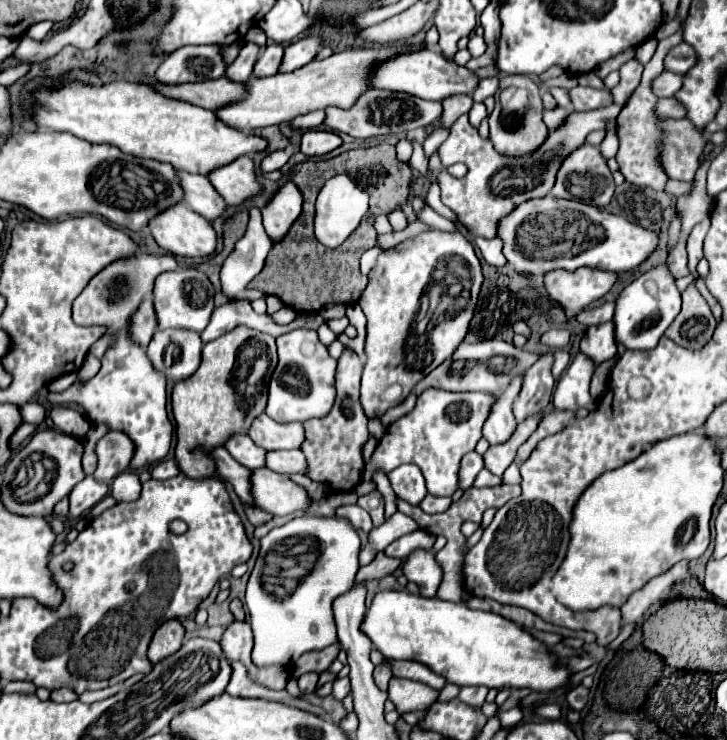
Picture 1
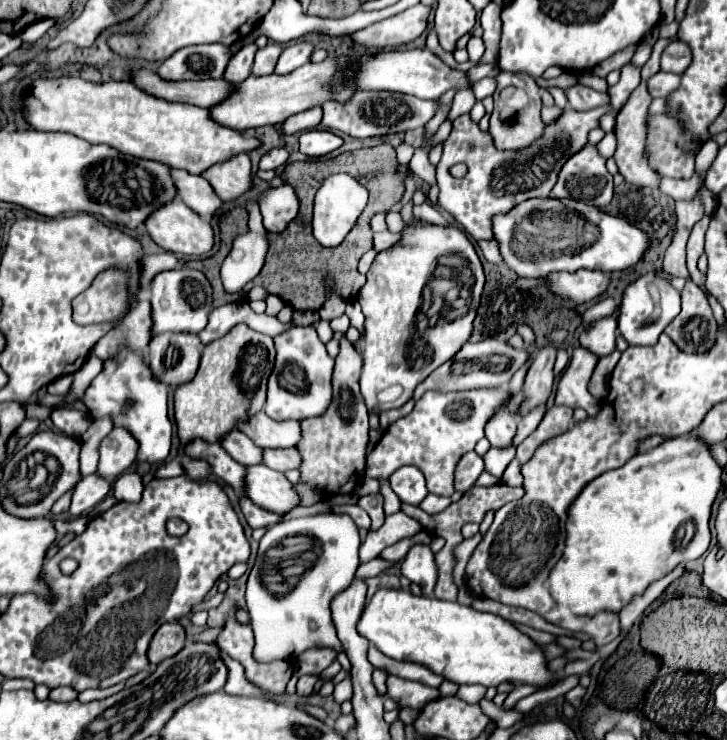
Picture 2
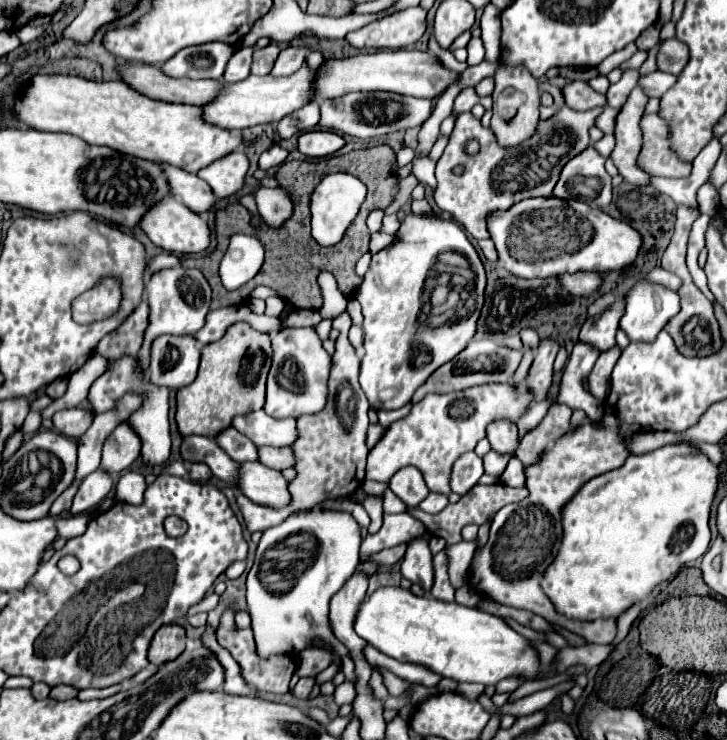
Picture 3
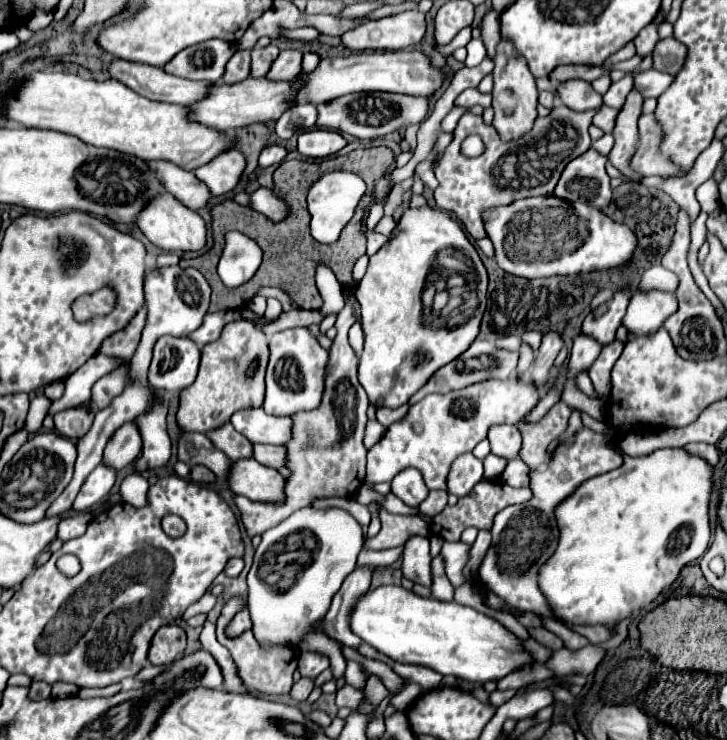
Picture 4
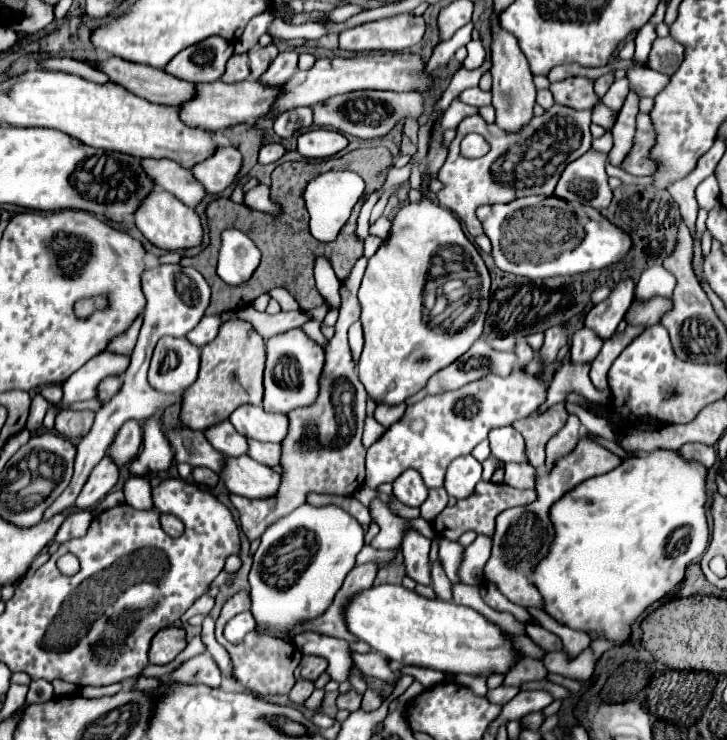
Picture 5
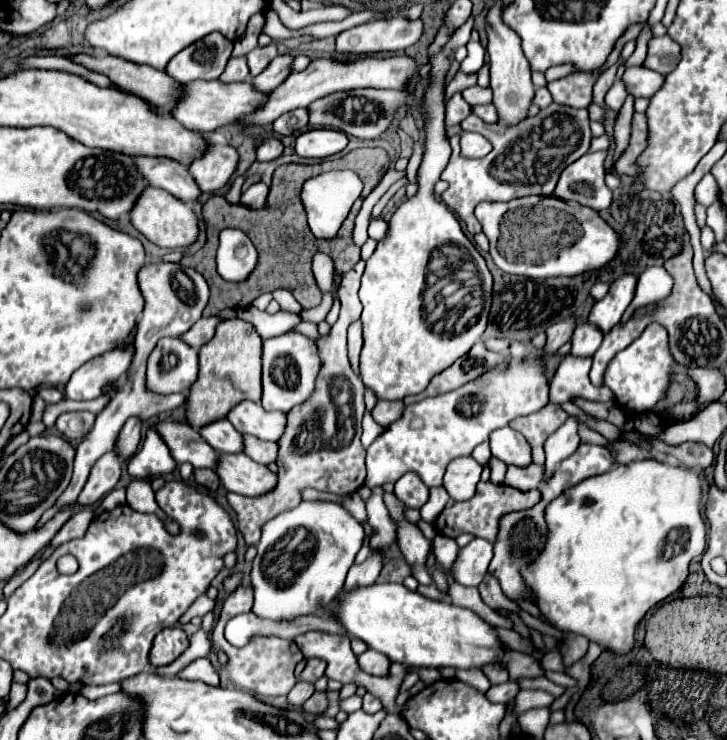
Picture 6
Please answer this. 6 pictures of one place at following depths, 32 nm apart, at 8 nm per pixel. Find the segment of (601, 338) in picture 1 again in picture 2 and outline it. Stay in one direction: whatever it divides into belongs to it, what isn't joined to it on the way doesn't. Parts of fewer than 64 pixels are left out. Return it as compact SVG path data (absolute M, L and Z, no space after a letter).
M616 310L614 314L590 322L580 332L580 344L596 356L606 356L616 348Z

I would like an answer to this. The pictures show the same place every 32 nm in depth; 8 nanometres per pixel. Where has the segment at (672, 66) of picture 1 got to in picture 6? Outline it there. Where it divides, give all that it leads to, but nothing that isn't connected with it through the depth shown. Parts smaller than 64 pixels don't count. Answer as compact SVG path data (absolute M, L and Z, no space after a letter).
M658 36L648 42L648 54L644 60L644 66L668 74L676 68L676 60L680 60L680 46L670 36Z

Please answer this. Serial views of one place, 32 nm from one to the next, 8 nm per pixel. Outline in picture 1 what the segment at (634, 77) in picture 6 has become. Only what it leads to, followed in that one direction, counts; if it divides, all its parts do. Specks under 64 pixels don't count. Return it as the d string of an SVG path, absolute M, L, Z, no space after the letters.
M662 72L652 82L652 92L656 92L656 96L674 96L682 88L682 80L684 80L682 74Z

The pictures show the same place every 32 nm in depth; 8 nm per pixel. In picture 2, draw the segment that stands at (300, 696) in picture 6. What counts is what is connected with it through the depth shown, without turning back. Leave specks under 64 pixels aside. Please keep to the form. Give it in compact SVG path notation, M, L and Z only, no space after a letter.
M302 676L296 684L296 694L298 696L310 696L312 690L314 690L314 684L316 684L316 676Z

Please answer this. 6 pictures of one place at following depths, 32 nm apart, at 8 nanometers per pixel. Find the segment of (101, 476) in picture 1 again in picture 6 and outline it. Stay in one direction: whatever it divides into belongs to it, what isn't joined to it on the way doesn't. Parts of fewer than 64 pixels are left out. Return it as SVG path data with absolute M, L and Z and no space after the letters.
M136 416L128 418L124 428L120 430L120 436L116 440L116 450L118 454L128 460L136 450L138 450L138 444L140 444L140 430L142 430L142 422L136 420Z

